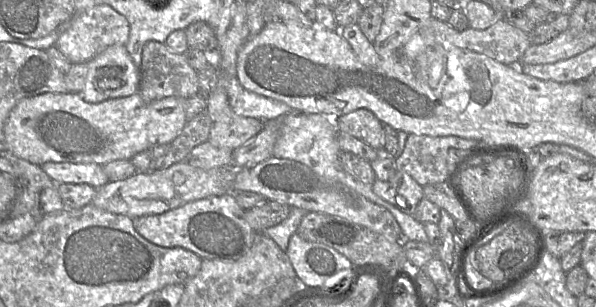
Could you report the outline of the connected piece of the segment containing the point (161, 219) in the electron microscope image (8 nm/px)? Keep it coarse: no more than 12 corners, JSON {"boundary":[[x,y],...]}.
{"boundary":[[234,193],[133,219],[202,259],[237,260],[255,232]]}

